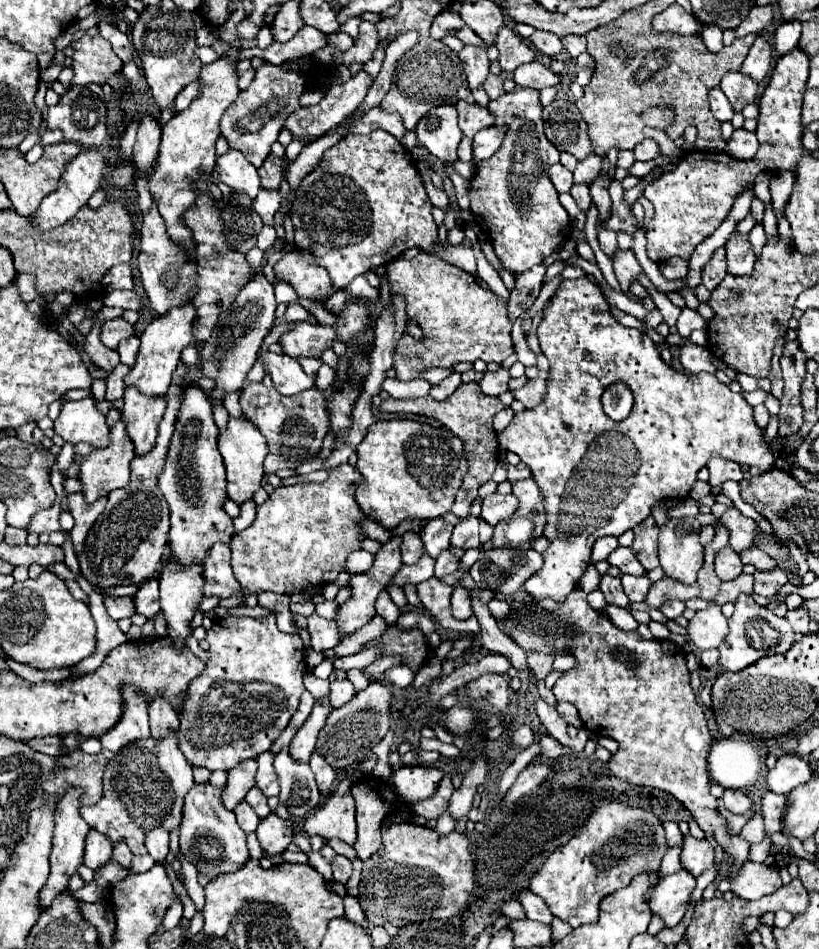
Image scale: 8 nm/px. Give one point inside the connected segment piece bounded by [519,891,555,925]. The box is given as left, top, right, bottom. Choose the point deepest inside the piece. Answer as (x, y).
(535, 907)

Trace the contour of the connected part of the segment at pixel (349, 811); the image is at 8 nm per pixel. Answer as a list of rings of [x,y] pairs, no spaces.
[[[343,779],[337,789],[325,799],[325,803],[315,811],[309,813],[305,819],[305,833],[319,835],[325,843],[331,839],[341,839],[347,845],[353,845],[357,839],[355,827],[355,803],[349,793],[353,781]]]

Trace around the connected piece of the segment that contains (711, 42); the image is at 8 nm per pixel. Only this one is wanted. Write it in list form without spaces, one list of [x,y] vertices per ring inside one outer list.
[[[705,25],[703,33],[701,33],[703,43],[707,45],[709,51],[719,51],[723,47],[721,43],[721,29],[717,25]]]

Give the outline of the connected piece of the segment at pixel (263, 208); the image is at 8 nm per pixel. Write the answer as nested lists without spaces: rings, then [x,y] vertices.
[[[261,189],[252,202],[251,209],[262,219],[263,224],[273,226],[274,216],[281,207],[282,197],[279,192],[270,192]]]

